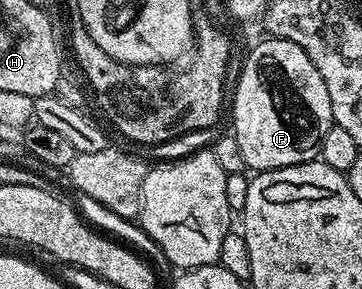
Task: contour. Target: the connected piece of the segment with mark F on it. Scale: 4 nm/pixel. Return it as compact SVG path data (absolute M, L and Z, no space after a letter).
M265 38L249 52L245 65L241 68L241 77L237 80L237 93L233 96L233 128L231 134L239 142L239 151L243 154L246 169L254 173L270 172L276 168L286 168L296 164L306 164L308 160L318 159L323 134L333 125L331 98L327 95L327 86L315 70L315 62L295 46L276 38Z

